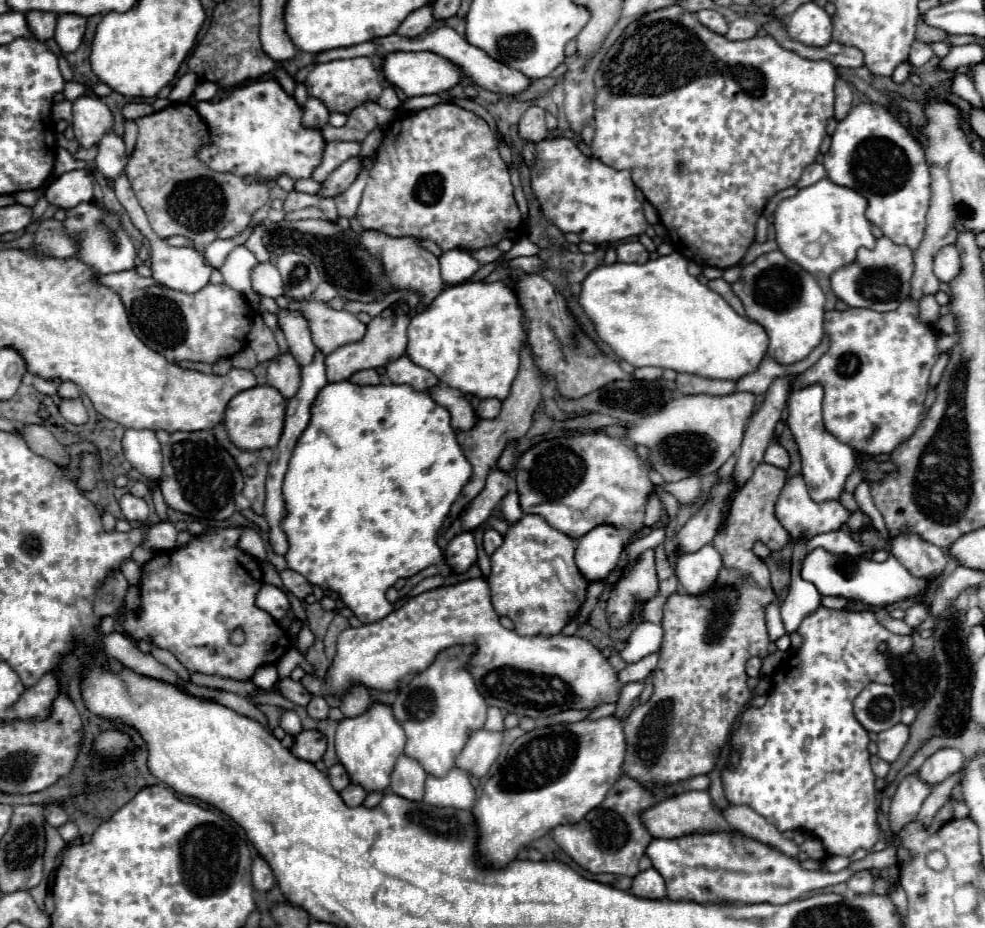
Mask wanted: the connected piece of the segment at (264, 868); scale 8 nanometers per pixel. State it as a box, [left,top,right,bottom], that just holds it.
[251,857,275,891]

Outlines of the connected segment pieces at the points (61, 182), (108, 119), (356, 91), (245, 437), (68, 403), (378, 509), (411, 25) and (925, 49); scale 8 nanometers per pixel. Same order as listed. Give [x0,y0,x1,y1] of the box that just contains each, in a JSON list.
[[45,169,95,209],[73,97,113,147],[305,57,383,113],[225,385,285,451],[59,399,87,425],[283,381,471,623],[397,5,433,37],[909,41,933,67]]

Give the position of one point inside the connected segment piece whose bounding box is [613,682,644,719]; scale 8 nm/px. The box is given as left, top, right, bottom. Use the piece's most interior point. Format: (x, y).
(632, 691)

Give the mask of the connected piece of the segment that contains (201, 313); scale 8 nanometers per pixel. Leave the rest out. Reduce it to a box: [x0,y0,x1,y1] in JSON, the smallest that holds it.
[99,269,251,363]

